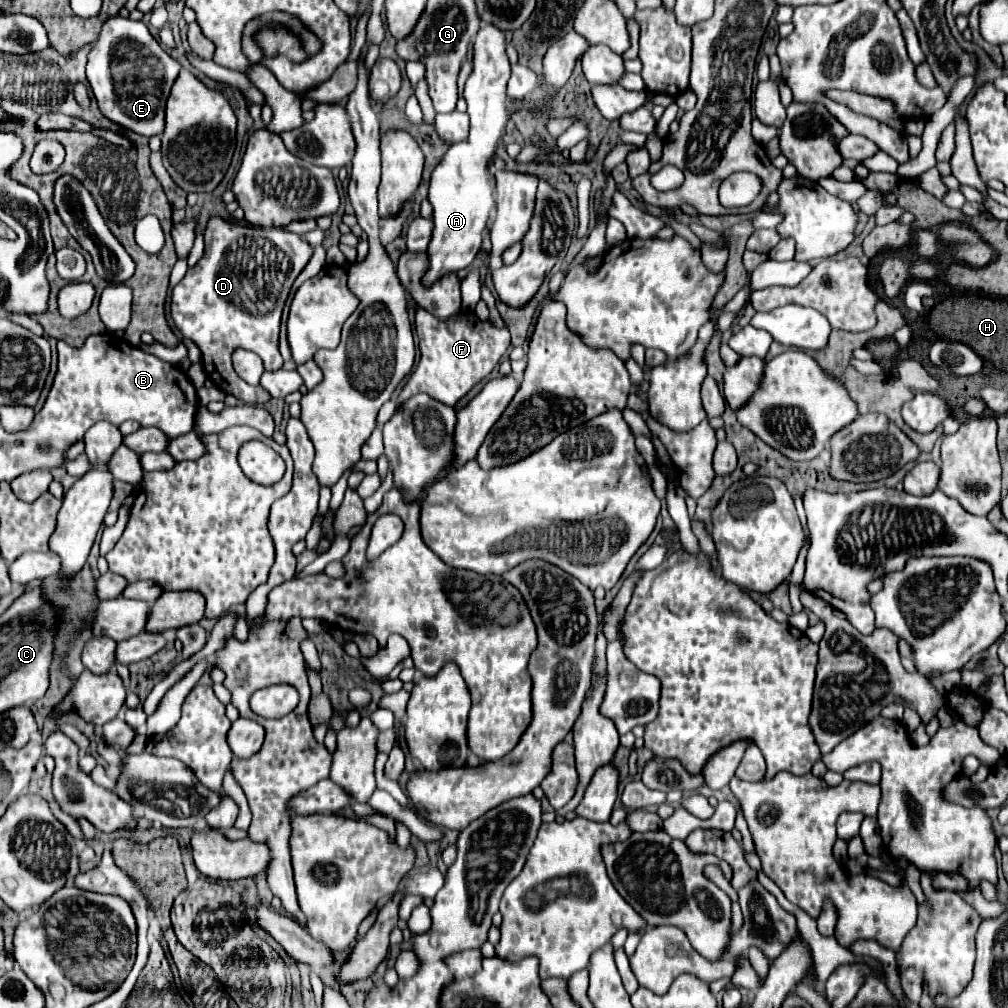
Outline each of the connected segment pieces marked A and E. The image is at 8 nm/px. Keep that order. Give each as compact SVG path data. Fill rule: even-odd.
M482 24L474 40L472 74L464 86L464 98L468 102L470 136L464 142L452 144L432 172L430 180L430 204L434 208L434 230L428 246L428 270L422 278L422 286L432 286L438 278L464 270L476 258L482 246L482 234L492 210L496 208L494 186L490 182L490 162L502 130L508 122L506 112L506 84L510 78L510 62L506 56L506 34L496 26Z
M112 16L106 20L96 40L96 46L88 54L86 64L86 78L102 114L112 122L124 126L126 130L132 130L146 138L160 136L164 132L166 100L178 72L180 64L174 58L170 58L170 54L152 38L144 22L136 22L122 16ZM138 56L142 58L142 62L138 62ZM130 58L136 58L136 62L132 62ZM126 66L144 68L138 74L138 70Z

